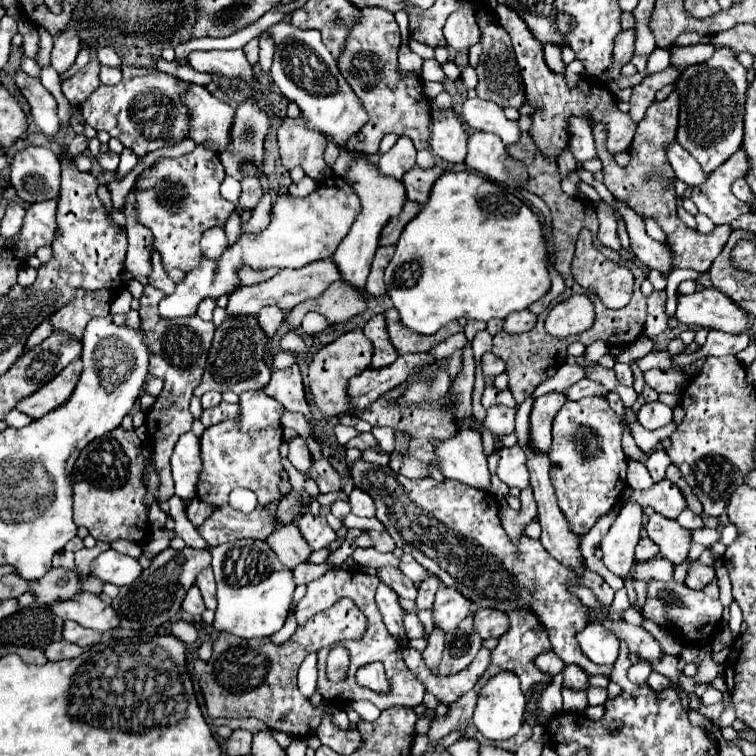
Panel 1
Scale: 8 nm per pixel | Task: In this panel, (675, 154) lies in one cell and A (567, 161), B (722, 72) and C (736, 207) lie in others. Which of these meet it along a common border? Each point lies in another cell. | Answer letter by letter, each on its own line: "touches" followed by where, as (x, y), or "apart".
A: apart
B: touches (692, 156)
C: touches (702, 182)

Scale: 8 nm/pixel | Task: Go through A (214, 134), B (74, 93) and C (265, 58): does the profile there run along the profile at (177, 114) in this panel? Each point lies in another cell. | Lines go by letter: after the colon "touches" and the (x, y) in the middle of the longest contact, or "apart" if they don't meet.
A: touches (188, 110)
B: touches (90, 94)
C: apart

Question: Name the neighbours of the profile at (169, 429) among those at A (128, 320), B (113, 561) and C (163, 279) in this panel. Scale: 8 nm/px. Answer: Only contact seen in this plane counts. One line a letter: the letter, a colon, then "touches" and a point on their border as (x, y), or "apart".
A: touches (140, 318)
B: apart
C: touches (158, 288)

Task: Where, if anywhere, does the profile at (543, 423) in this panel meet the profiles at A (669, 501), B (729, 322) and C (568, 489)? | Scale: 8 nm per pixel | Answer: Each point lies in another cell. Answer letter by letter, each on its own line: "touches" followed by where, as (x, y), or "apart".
A: apart
B: apart
C: touches (551, 426)

